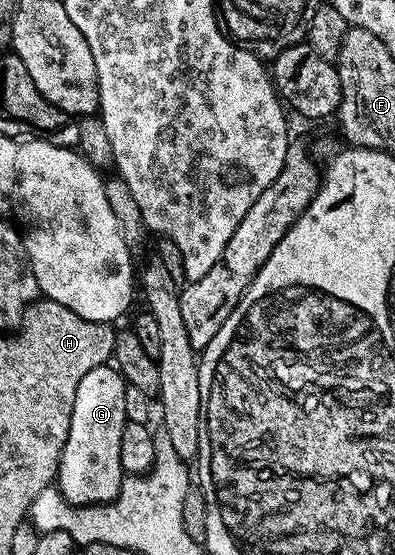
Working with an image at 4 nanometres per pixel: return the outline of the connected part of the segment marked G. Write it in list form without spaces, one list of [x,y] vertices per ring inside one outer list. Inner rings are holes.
[[[110,365],[92,369],[80,381],[80,389],[76,389],[76,401],[72,405],[72,425],[68,425],[68,441],[62,446],[62,456],[58,461],[56,486],[63,498],[75,507],[92,507],[113,503],[122,488],[124,472],[120,461],[120,433],[128,421],[124,409],[124,393],[127,382],[122,374]]]

